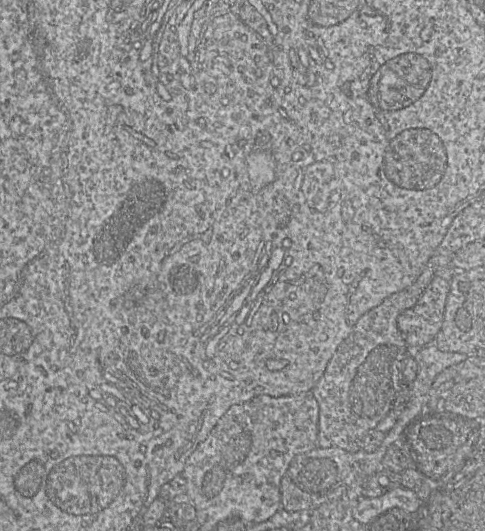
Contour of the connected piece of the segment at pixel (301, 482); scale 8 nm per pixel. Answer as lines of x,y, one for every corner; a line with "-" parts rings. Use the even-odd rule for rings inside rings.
316,447
296,455
281,479
281,507
287,511
310,513
320,505
338,501
360,474
359,456
341,448

